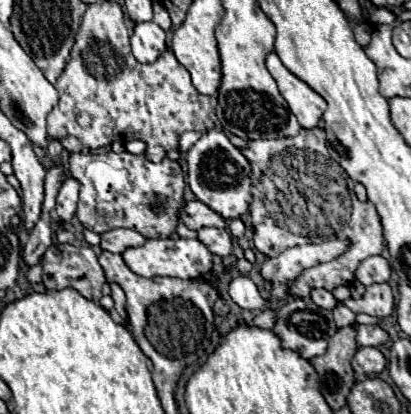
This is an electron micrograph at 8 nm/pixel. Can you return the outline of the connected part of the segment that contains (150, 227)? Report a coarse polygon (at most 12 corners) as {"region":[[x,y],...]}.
{"region":[[70,153],[78,221],[96,233],[176,231],[182,167]]}

